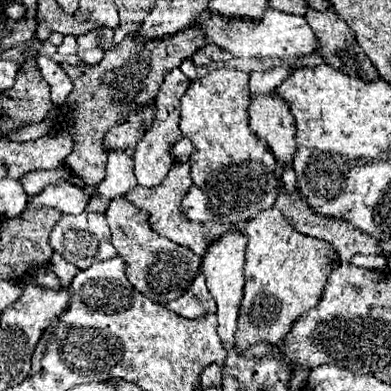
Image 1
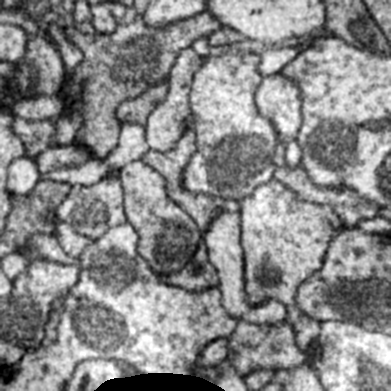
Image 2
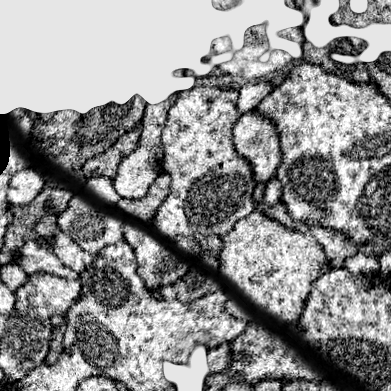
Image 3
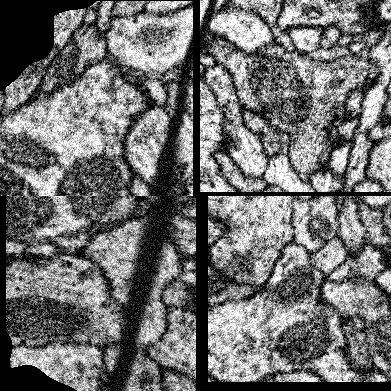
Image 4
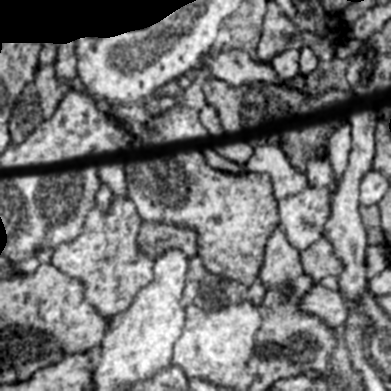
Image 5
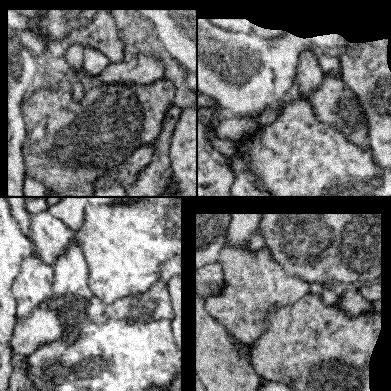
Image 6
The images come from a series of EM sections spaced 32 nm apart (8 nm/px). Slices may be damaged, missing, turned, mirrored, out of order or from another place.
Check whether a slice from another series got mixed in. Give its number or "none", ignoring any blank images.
none

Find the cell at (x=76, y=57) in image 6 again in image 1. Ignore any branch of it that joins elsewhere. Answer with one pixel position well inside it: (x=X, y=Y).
(x=70, y=46)

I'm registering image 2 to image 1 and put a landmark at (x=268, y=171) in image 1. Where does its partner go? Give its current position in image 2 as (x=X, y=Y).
(x=269, y=142)

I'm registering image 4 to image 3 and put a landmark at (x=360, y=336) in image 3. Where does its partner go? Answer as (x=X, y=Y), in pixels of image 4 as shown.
(x=36, y=294)

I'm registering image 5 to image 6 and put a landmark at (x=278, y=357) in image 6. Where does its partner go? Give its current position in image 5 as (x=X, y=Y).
(x=76, y=325)

